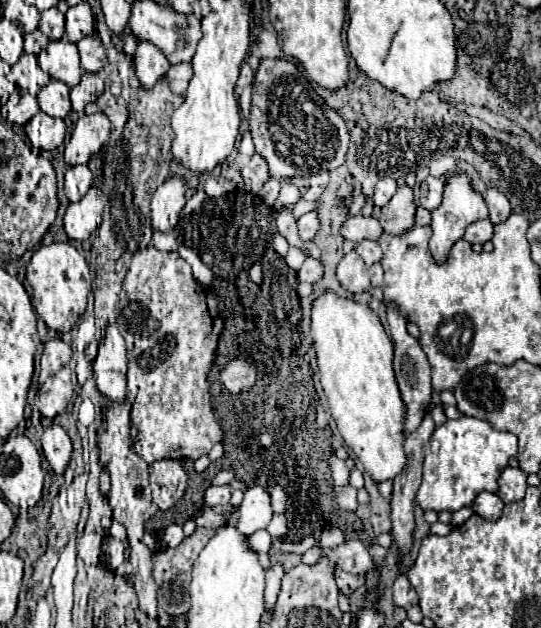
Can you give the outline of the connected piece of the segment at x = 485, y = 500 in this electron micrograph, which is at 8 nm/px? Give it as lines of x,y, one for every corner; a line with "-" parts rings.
479,493
471,505
471,509
477,515
481,515
483,519
489,519
489,521
497,521
501,517
503,507
505,507
505,503
495,493

